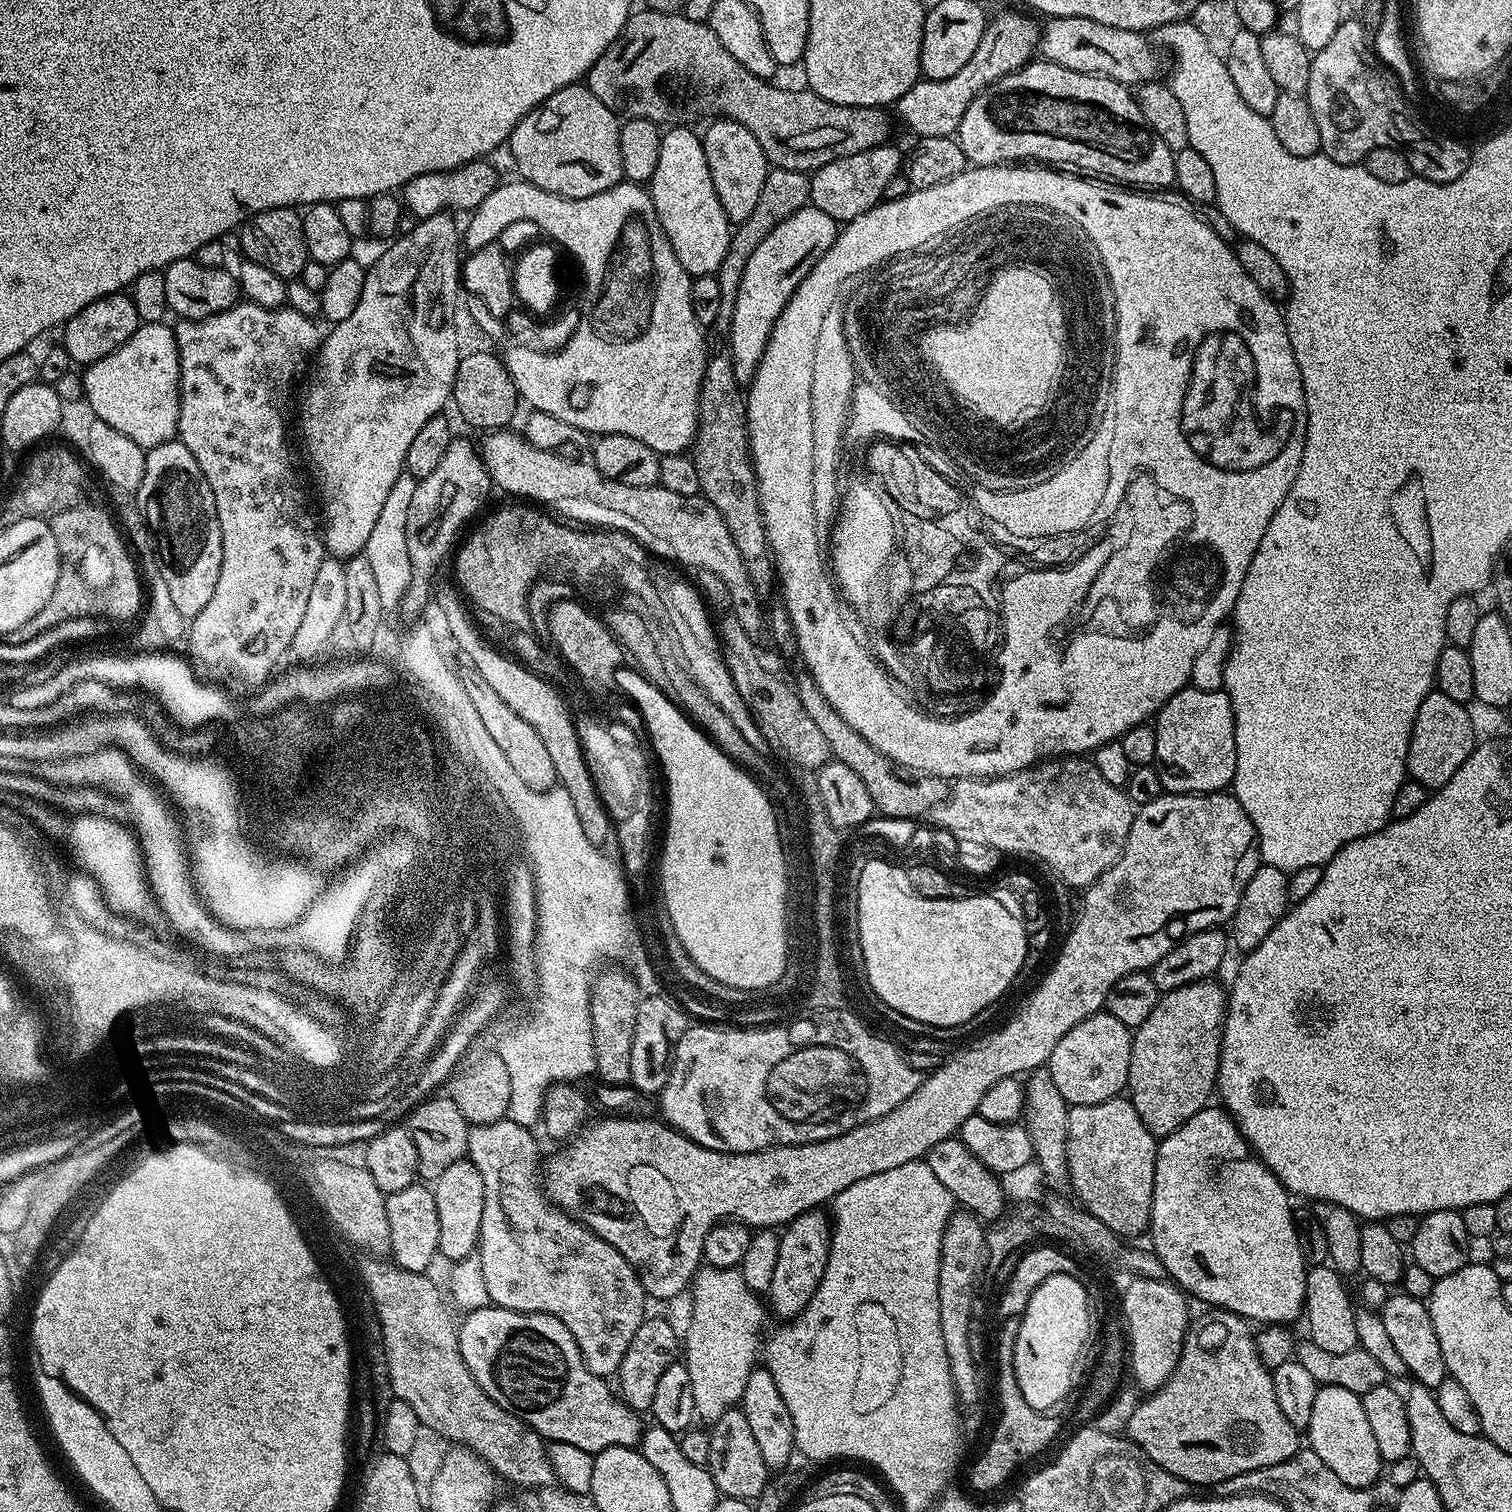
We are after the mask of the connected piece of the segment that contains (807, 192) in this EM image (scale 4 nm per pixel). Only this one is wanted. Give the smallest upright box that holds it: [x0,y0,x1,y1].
[714,168,812,338]

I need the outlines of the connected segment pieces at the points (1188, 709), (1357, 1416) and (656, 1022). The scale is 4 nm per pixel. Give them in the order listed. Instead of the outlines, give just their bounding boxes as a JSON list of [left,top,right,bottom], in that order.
[[1154,686,1236,794],[1306,1386,1382,1489],[630,994,690,1098]]

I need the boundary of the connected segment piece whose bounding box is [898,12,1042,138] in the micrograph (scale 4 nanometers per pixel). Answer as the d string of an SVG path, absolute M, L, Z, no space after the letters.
M1004 12L987 21L984 25L982 42L974 49L974 54L954 78L945 80L916 81L916 84L902 94L898 102L900 120L913 132L913 137L921 136L952 136L962 122L962 114L970 106L970 102L982 90L986 90L1003 76L1024 68L1037 55L1038 45L1042 39L1042 28L1031 20L1031 15L1023 16L1020 12Z

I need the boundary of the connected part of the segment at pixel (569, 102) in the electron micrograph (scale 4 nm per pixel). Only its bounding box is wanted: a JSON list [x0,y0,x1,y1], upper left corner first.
[506,82,624,198]

